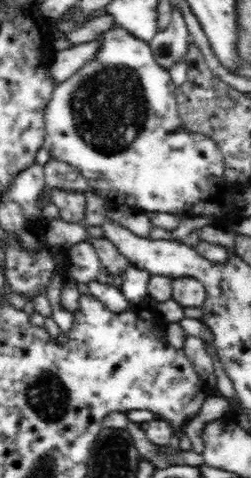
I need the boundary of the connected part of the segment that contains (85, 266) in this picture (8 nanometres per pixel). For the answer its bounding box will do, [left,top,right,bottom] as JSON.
[70,242,101,283]

